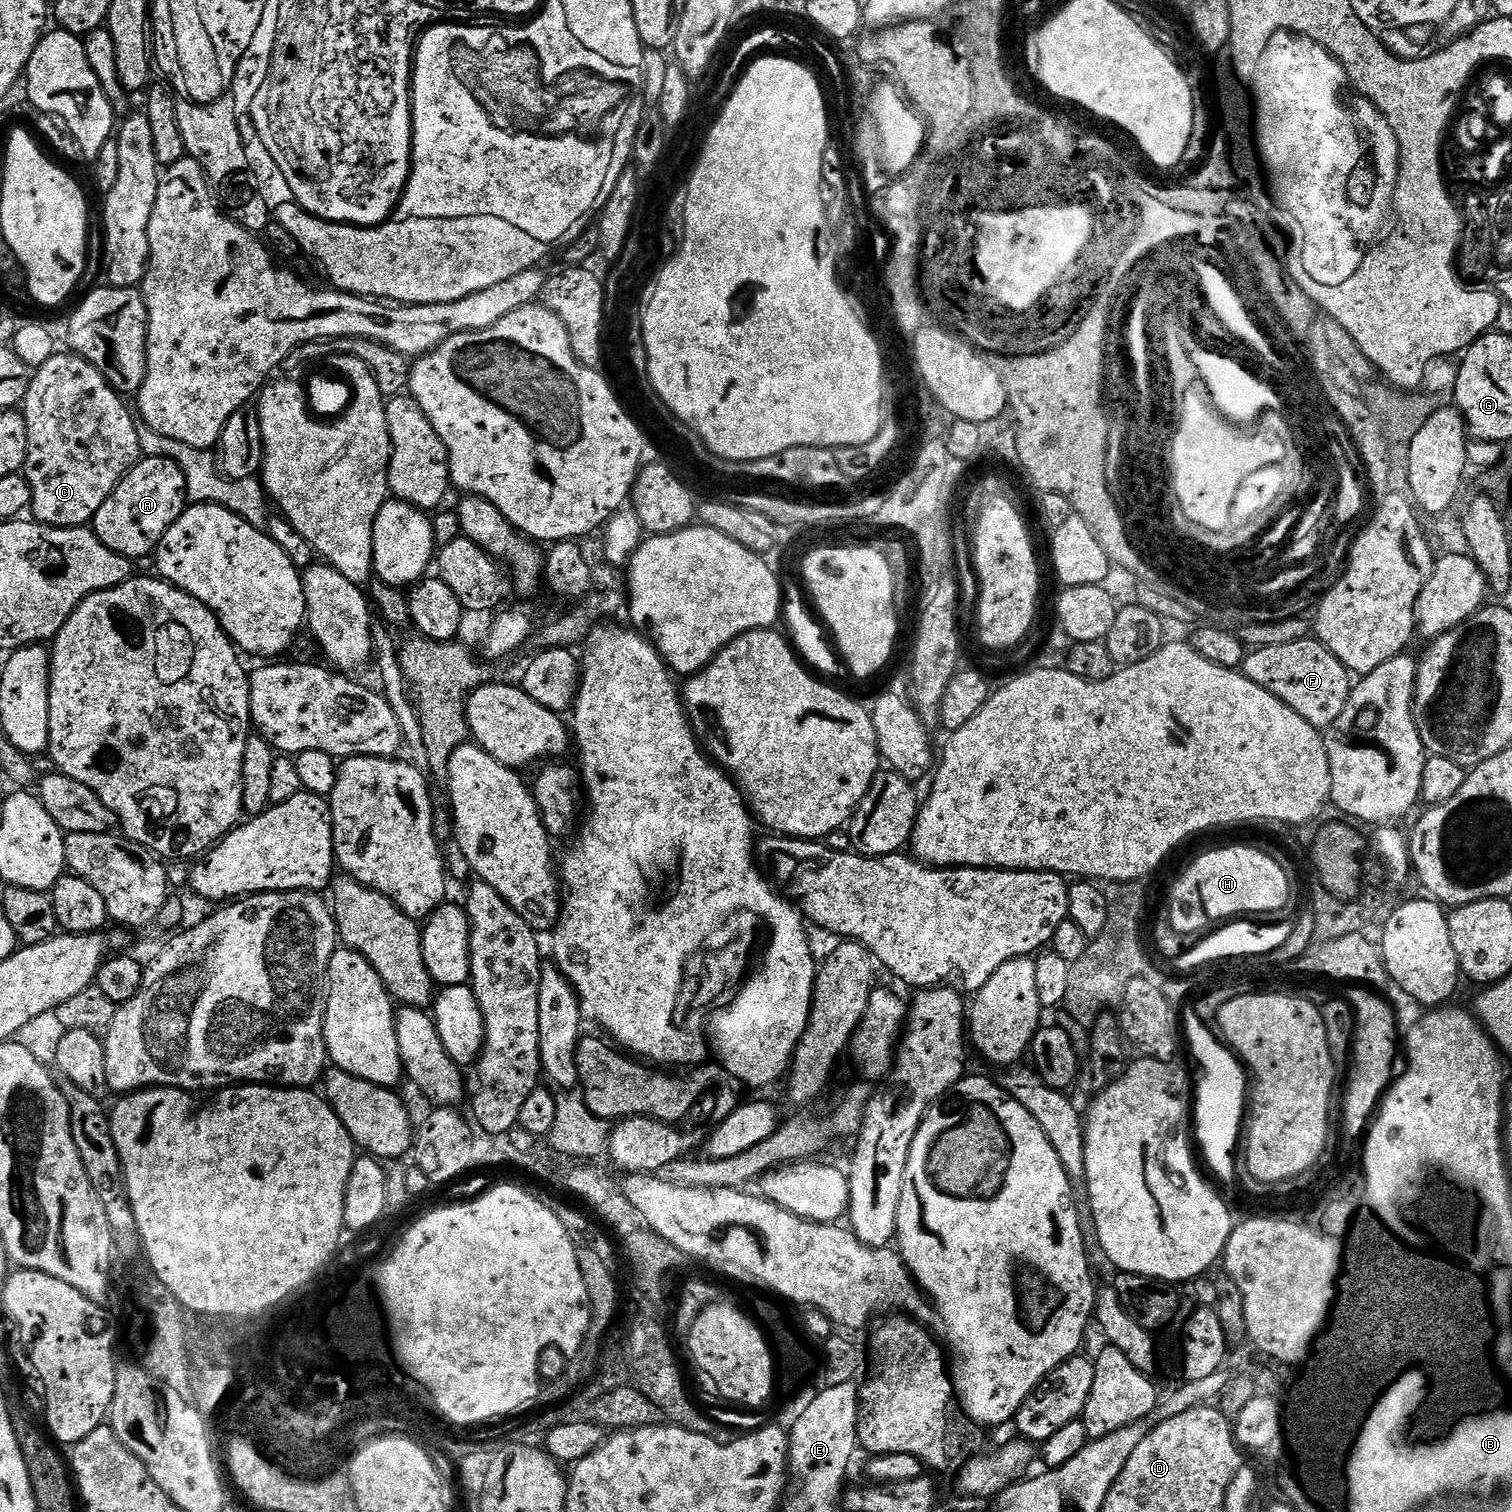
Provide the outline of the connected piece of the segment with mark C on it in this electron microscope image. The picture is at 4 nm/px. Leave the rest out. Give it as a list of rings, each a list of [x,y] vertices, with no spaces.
[[[57,352],[53,355],[49,362],[44,362],[43,366],[35,369],[30,386],[27,388],[26,398],[20,406],[21,415],[26,422],[27,428],[27,456],[24,463],[23,476],[27,479],[27,484],[31,490],[30,509],[33,519],[39,521],[40,524],[62,526],[63,528],[83,527],[91,523],[93,517],[96,516],[103,502],[120,484],[122,477],[142,458],[141,440],[138,438],[137,421],[135,415],[132,414],[126,406],[125,400],[121,393],[112,388],[104,375],[90,362],[86,362],[84,358],[73,352]]]

